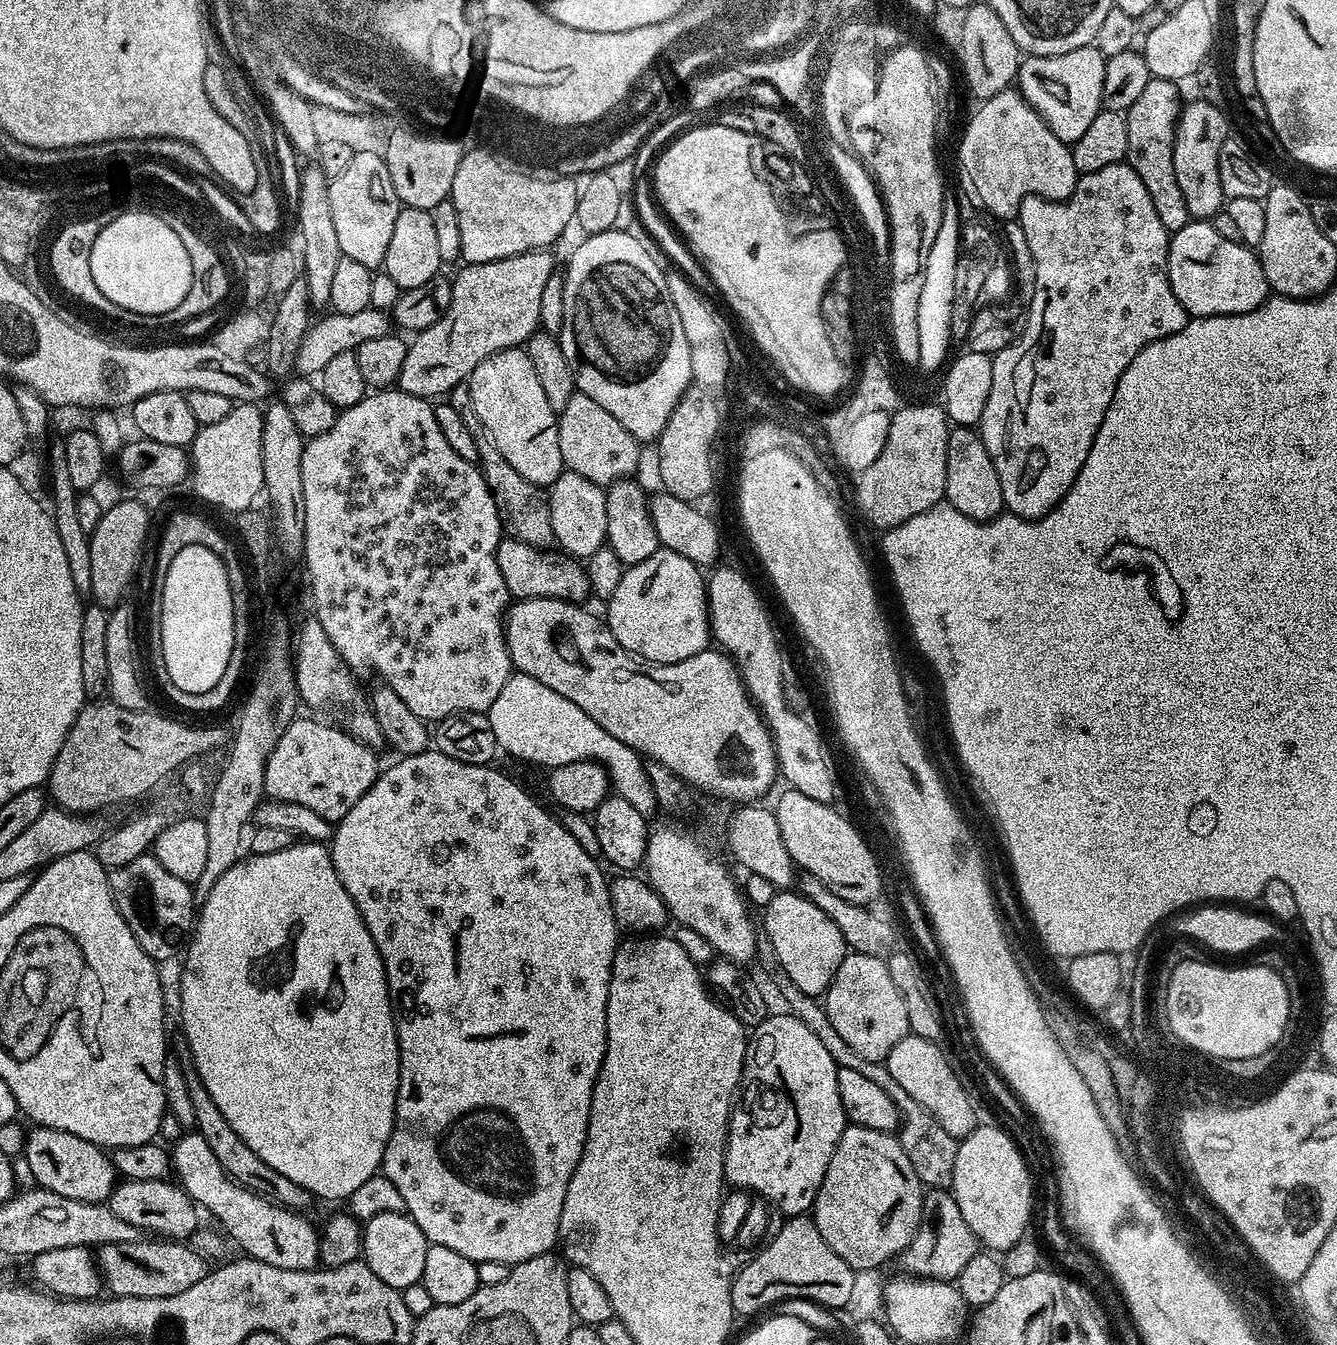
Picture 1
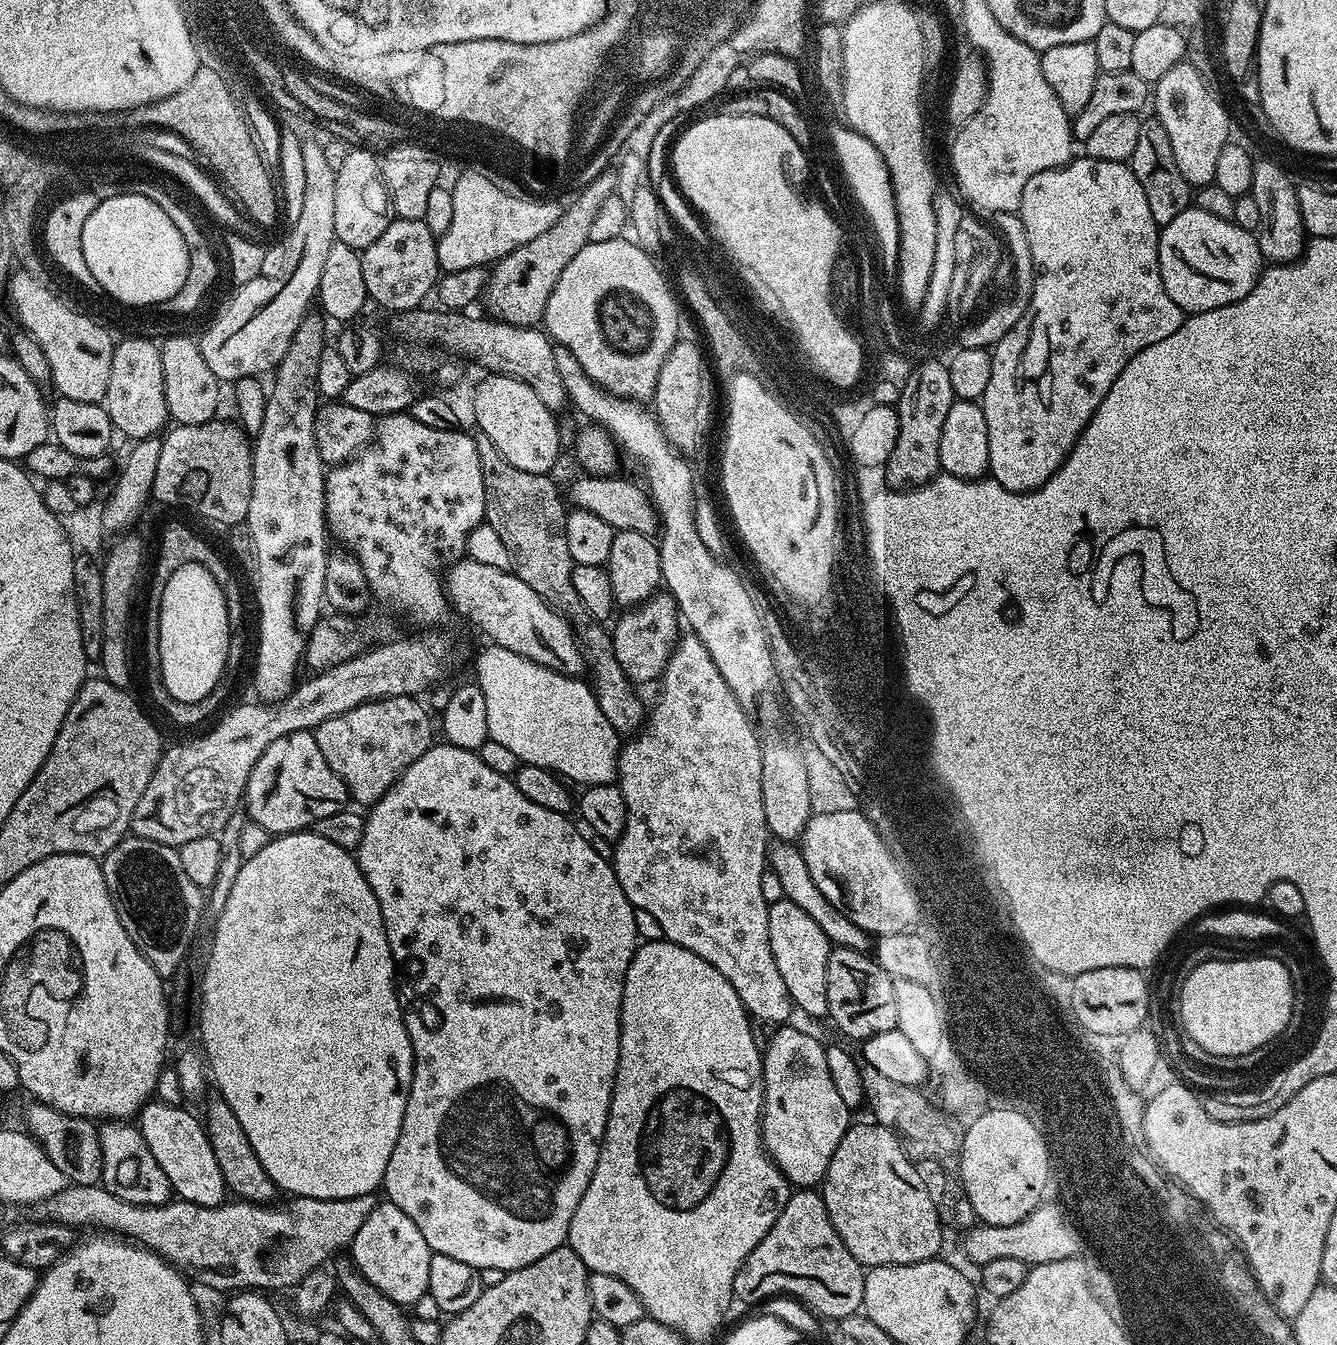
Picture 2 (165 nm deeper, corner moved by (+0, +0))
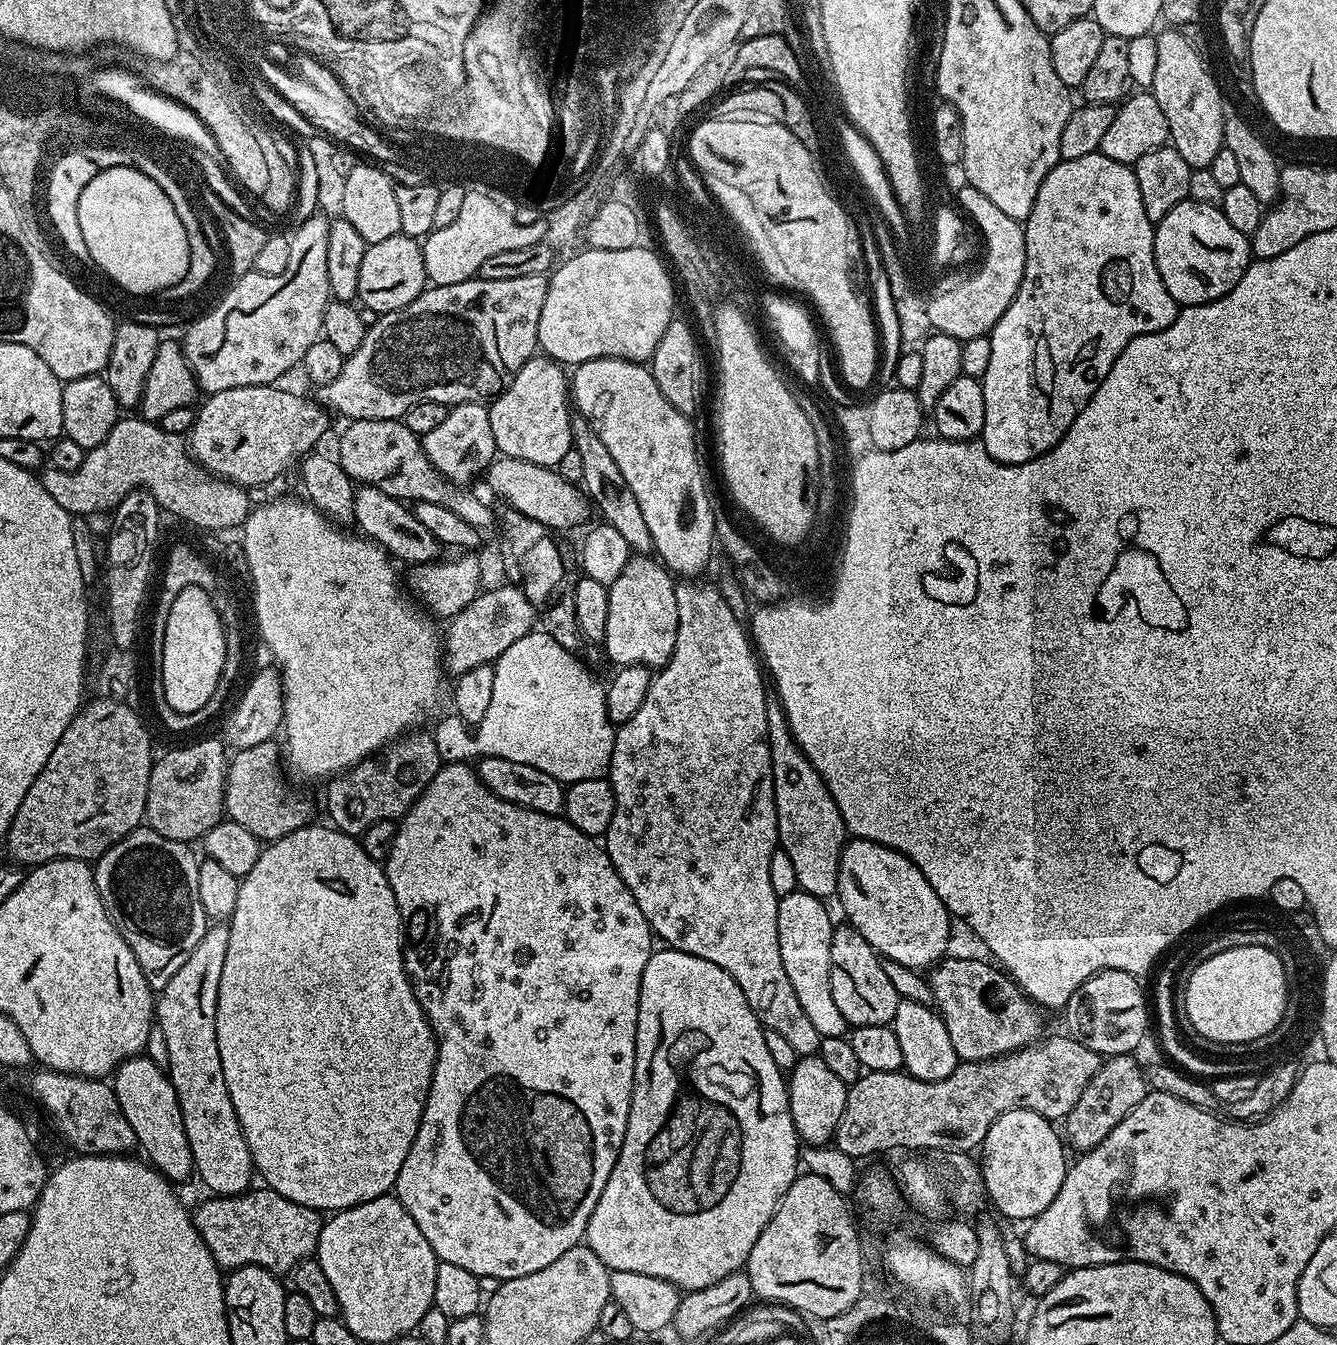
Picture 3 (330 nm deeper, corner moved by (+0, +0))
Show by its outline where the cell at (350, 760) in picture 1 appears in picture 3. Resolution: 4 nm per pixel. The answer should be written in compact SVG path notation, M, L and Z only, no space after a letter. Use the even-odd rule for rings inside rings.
M275 739L258 742L258 746L241 748L228 761L228 777L224 783L224 810L227 819L246 826L262 842L280 840L295 828L309 823L308 812L295 808L284 793L284 780L280 777L282 760Z

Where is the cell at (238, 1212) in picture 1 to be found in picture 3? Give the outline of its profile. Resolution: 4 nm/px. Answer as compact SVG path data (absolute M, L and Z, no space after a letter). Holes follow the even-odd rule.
M147 1054L132 1056L116 1069L111 1086L116 1091L118 1106L122 1106L122 1114L126 1114L126 1122L130 1122L130 1130L134 1130L137 1145L141 1149L144 1147L143 1155L147 1163L161 1172L169 1182L184 1180L188 1175L191 1177L194 1169L190 1142L186 1142L178 1094L167 1071L154 1066Z

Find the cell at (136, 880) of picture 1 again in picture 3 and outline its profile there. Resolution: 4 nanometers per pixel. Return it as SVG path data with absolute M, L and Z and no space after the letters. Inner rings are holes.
M141 826L130 835L122 837L114 846L110 846L110 850L106 850L102 853L100 859L95 861L94 864L98 894L106 906L108 917L114 922L118 934L122 934L126 946L130 946L134 958L138 958L138 966L143 970L144 975L148 977L148 985L154 990L164 988L166 982L170 978L174 978L176 971L185 964L186 958L190 958L190 950L194 950L194 946L198 946L198 942L202 942L202 934L206 934L206 930L210 923L210 918L204 913L202 902L198 899L198 856L195 856L188 848L191 847L183 840L171 840L162 834L158 834L150 827Z

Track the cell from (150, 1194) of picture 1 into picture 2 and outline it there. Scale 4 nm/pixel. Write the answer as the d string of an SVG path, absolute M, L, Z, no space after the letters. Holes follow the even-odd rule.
M109 1120L99 1125L100 1149L102 1150L102 1187L110 1194L138 1206L162 1206L173 1199L170 1178L158 1166L154 1154L146 1146L139 1127L128 1120Z

